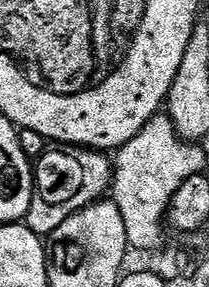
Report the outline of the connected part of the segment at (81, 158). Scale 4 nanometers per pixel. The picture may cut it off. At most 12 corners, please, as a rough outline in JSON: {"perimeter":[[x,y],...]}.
{"perimeter":[[51,147],[24,221],[49,238],[111,191],[105,151]]}

